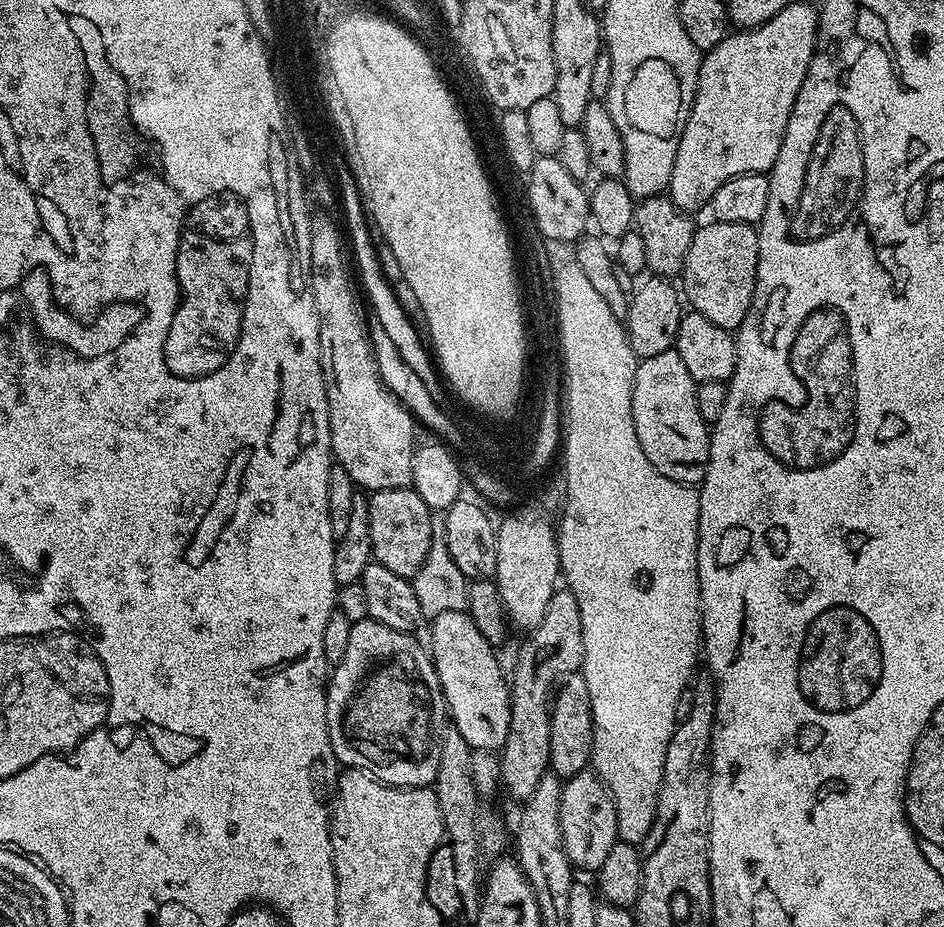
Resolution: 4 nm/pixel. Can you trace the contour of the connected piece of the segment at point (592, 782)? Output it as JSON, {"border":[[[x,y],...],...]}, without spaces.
{"border":[[[591,770],[567,777],[563,781],[563,785],[560,825],[562,826],[562,842],[568,855],[568,861],[571,862],[573,869],[585,868],[586,871],[595,873],[602,866],[602,862],[606,862],[606,854],[610,854],[610,850],[618,842],[618,814],[616,813],[614,798],[608,787],[600,781],[600,777]]]}

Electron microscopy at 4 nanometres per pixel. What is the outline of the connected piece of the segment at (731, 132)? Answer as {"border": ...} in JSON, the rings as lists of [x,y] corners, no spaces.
{"border":[[[790,2],[782,10],[778,10],[778,14],[774,14],[774,18],[762,22],[757,28],[729,31],[724,40],[718,42],[718,46],[714,46],[709,52],[703,53],[698,82],[696,83],[696,97],[692,103],[690,118],[680,135],[678,154],[674,158],[674,170],[670,174],[670,182],[666,189],[667,195],[683,212],[696,214],[696,211],[703,204],[704,207],[711,205],[712,196],[718,190],[718,186],[722,186],[722,182],[730,182],[730,178],[738,178],[747,172],[771,173],[774,162],[778,158],[778,150],[784,141],[786,122],[790,122],[790,110],[794,110],[794,102],[798,98],[798,90],[802,90],[802,82],[806,78],[806,70],[810,66],[812,56],[816,52],[816,30],[819,27],[820,14],[815,7],[811,8],[808,4]]]}

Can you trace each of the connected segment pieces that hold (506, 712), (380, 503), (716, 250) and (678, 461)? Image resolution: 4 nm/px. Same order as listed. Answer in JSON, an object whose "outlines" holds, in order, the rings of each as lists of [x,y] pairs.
{"outlines":[[[[467,611],[447,612],[431,617],[430,655],[444,691],[444,703],[450,709],[451,723],[466,738],[473,750],[499,750],[510,730],[510,684],[506,672],[496,661],[493,645],[482,638]]],[[[407,487],[371,493],[368,496],[368,513],[373,561],[386,566],[386,570],[394,570],[394,574],[399,576],[415,576],[430,554],[433,509],[422,502],[415,490]]],[[[716,220],[703,228],[697,227],[686,254],[682,273],[682,292],[691,311],[710,318],[714,326],[729,330],[739,328],[748,318],[748,311],[756,293],[759,231],[750,224],[735,224]]],[[[675,347],[662,354],[645,356],[636,365],[636,381],[632,387],[634,430],[642,450],[658,474],[666,474],[679,484],[699,486],[710,462],[710,426],[698,414],[696,385],[690,370],[678,358]]]]}

